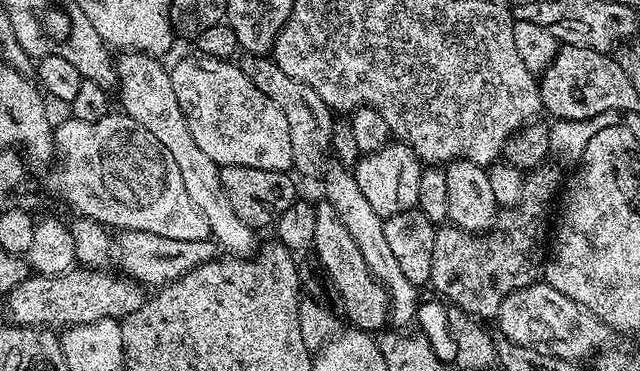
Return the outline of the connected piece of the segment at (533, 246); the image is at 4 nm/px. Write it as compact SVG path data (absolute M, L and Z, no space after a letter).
M541 165L525 177L521 199L516 206L509 206L497 213L491 230L482 234L471 234L470 231L461 230L459 226L451 224L441 225L437 229L434 236L434 268L430 268L430 286L437 290L436 294L441 299L447 300L451 305L471 314L477 320L485 320L484 318L492 320L497 317L499 305L508 294L541 281L544 273L546 243L550 238L548 205L551 204L552 197L555 194L557 197L558 194L556 170L550 165Z

